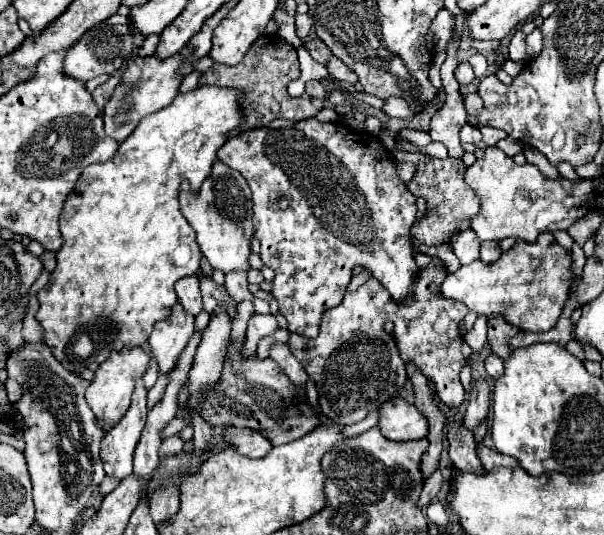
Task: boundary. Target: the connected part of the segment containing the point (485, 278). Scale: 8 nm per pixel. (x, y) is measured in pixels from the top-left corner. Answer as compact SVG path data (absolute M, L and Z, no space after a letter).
M540 233L534 243L516 241L496 263L482 263L476 259L456 273L450 273L442 283L442 295L462 301L470 311L488 319L500 315L522 331L544 333L556 325L570 295L570 285L570 253L556 243L552 233Z

